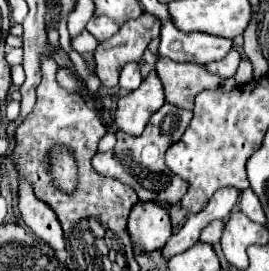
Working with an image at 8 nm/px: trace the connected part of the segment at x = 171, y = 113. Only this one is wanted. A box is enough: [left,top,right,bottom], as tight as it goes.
[92,102,192,204]

